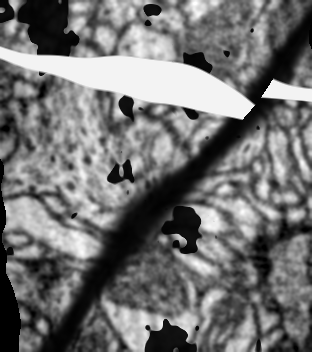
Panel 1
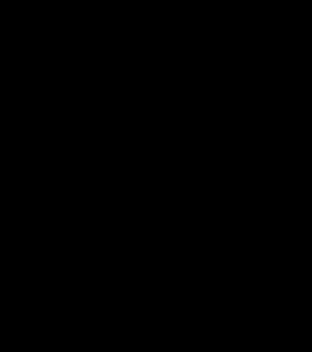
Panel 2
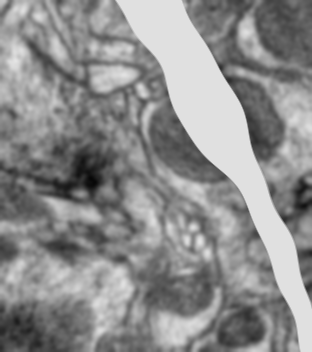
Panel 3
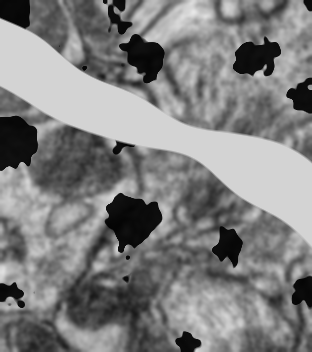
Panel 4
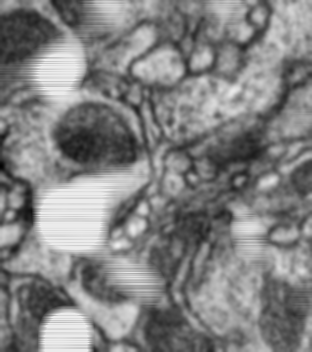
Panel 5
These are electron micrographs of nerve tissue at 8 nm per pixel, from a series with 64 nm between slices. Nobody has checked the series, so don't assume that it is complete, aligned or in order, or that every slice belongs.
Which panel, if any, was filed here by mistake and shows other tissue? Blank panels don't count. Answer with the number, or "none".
none

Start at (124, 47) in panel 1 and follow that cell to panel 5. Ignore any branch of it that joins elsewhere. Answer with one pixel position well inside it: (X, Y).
(162, 64)

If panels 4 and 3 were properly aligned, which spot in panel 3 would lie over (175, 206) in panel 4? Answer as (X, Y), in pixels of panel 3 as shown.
(117, 174)

